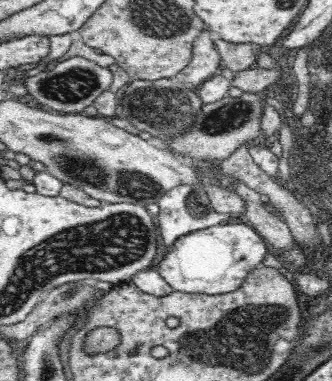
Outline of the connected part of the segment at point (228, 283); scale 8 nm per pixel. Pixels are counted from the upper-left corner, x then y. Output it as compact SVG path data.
M229 219L222 225L196 230L178 238L157 265L157 272L172 291L218 295L238 290L250 270L261 266L268 244L243 219Z

